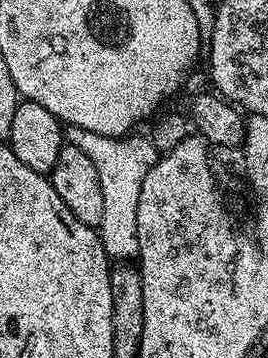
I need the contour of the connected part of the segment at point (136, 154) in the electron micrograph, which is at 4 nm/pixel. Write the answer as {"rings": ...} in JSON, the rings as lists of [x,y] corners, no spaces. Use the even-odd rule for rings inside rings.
{"rings":[[[69,127],[64,134],[65,141],[88,157],[99,173],[101,192],[104,193],[101,224],[98,227],[99,238],[107,257],[117,261],[133,259],[139,248],[138,210],[140,188],[147,175],[148,168],[155,165],[160,154],[149,137],[123,135],[120,138],[100,136],[99,133]]]}

